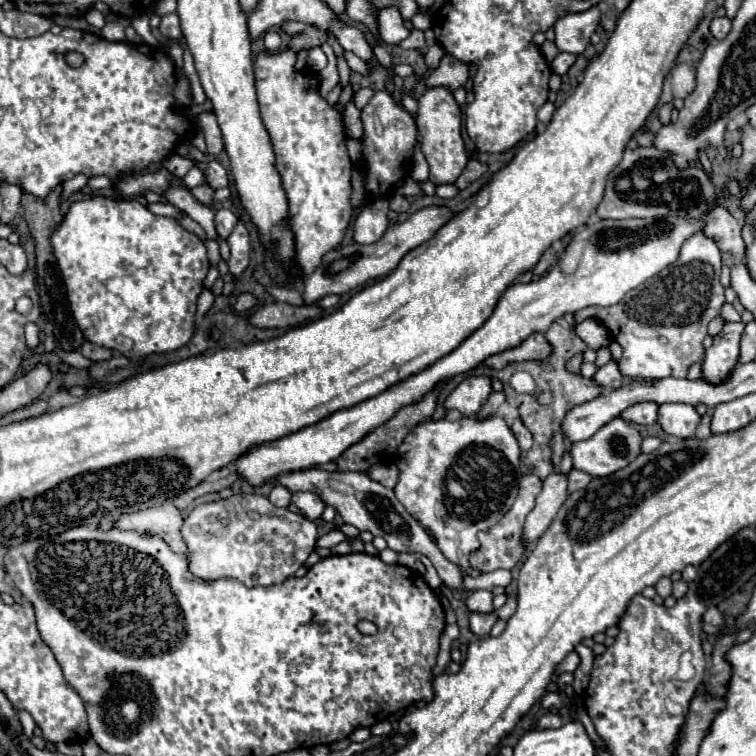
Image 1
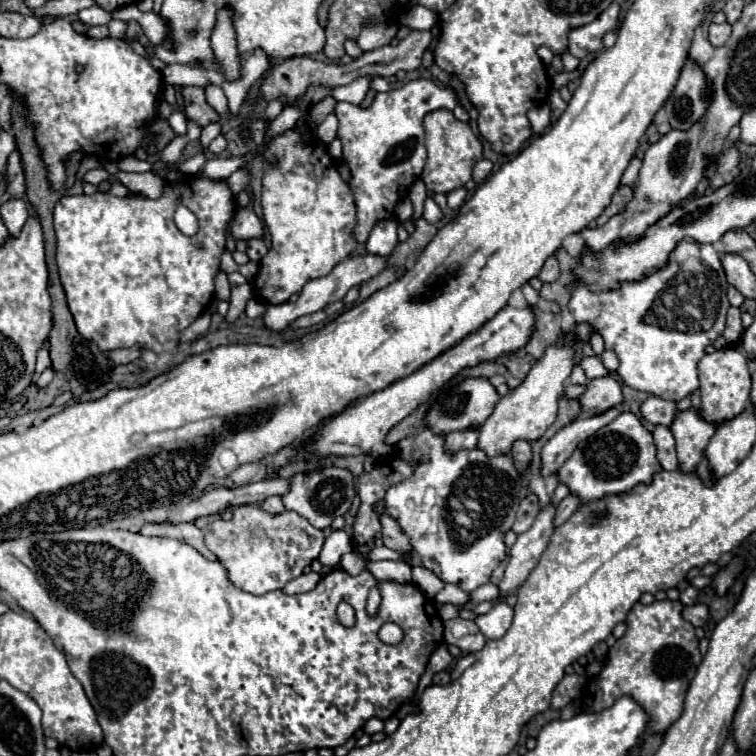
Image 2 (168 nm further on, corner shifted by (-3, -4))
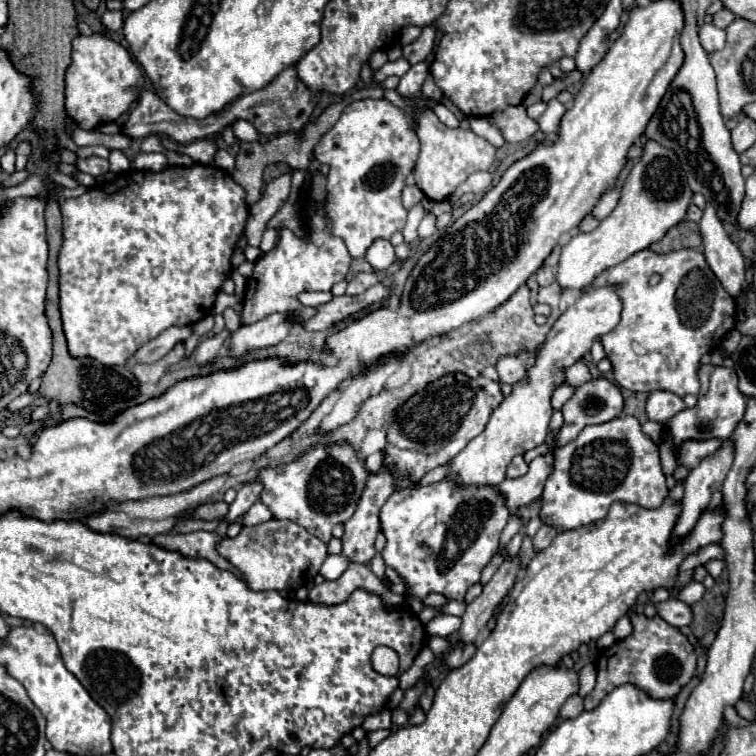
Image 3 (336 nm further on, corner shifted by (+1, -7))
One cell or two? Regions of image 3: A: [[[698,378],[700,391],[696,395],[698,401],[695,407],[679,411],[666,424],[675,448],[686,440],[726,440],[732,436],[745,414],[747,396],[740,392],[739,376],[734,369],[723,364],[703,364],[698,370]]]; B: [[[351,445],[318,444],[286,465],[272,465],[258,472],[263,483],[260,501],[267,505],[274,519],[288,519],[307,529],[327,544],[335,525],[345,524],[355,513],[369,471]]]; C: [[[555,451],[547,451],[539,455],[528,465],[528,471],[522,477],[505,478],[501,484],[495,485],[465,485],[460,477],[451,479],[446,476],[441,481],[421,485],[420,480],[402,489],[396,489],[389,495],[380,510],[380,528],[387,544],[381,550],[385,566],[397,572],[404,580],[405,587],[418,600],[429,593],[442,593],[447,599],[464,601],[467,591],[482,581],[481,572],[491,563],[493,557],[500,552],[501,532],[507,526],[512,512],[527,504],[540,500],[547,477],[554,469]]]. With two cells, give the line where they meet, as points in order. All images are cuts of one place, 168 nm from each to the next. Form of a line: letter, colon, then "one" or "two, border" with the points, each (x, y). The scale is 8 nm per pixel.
A: one
B: one
C: two, border (498, 486), (497, 488), (504, 496), (506, 506), (511, 512)

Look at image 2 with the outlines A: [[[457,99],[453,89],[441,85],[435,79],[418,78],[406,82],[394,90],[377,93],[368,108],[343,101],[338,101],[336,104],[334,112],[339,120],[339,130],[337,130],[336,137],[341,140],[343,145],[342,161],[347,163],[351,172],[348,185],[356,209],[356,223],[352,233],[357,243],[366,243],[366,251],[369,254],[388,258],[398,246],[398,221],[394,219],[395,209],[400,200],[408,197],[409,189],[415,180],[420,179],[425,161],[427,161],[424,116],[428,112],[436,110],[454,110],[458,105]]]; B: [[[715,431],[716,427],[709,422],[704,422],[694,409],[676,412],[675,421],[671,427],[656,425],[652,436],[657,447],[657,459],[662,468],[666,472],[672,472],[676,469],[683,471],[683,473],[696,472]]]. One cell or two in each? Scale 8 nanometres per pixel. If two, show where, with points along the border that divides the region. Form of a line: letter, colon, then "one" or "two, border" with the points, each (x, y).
A: two, border (393, 219), (380, 220), (370, 230), (366, 237), (366, 242)
B: two, border (670, 427), (669, 429), (675, 442), (678, 468)

